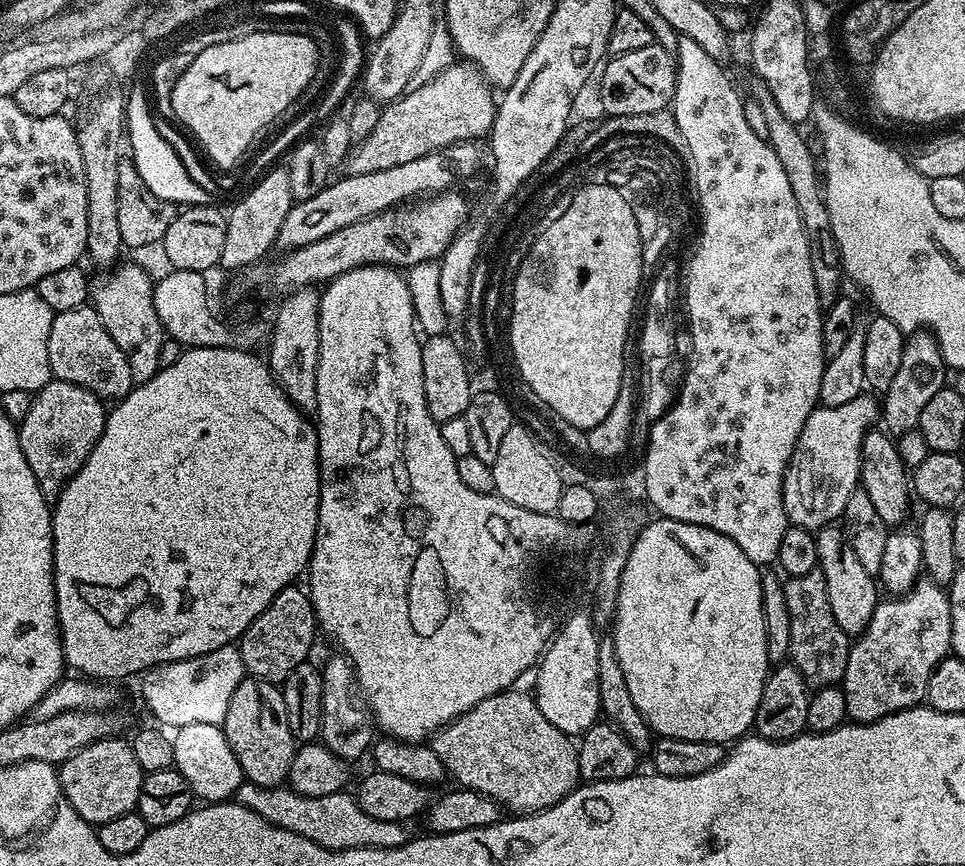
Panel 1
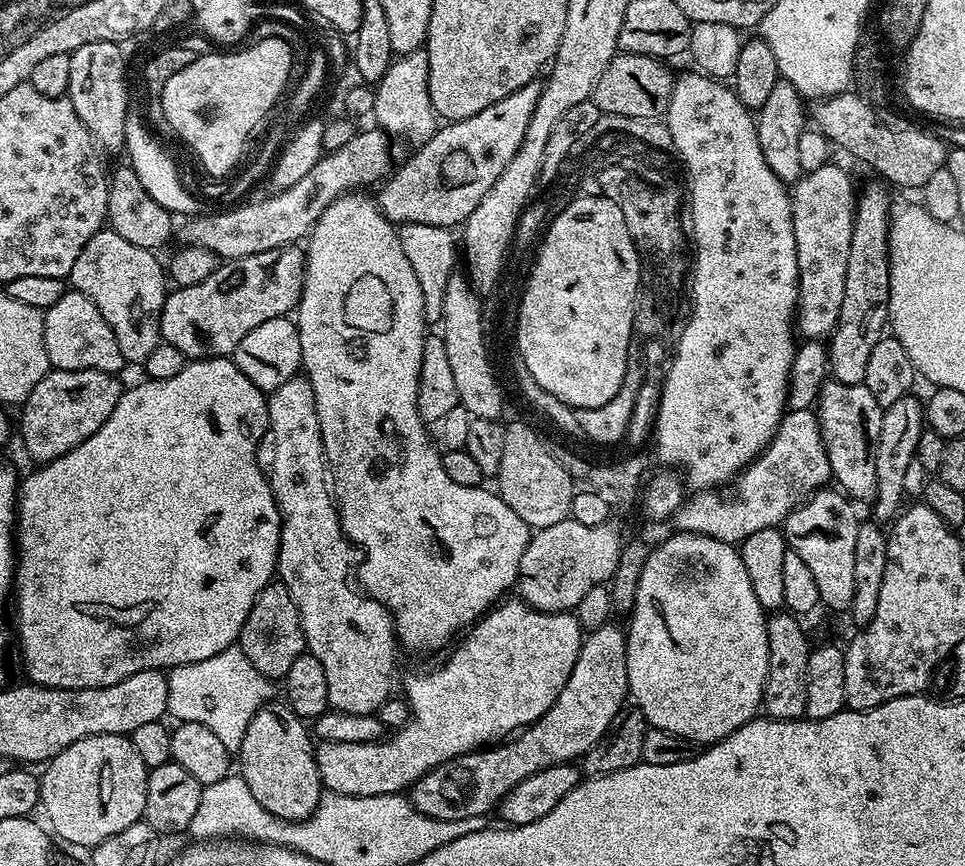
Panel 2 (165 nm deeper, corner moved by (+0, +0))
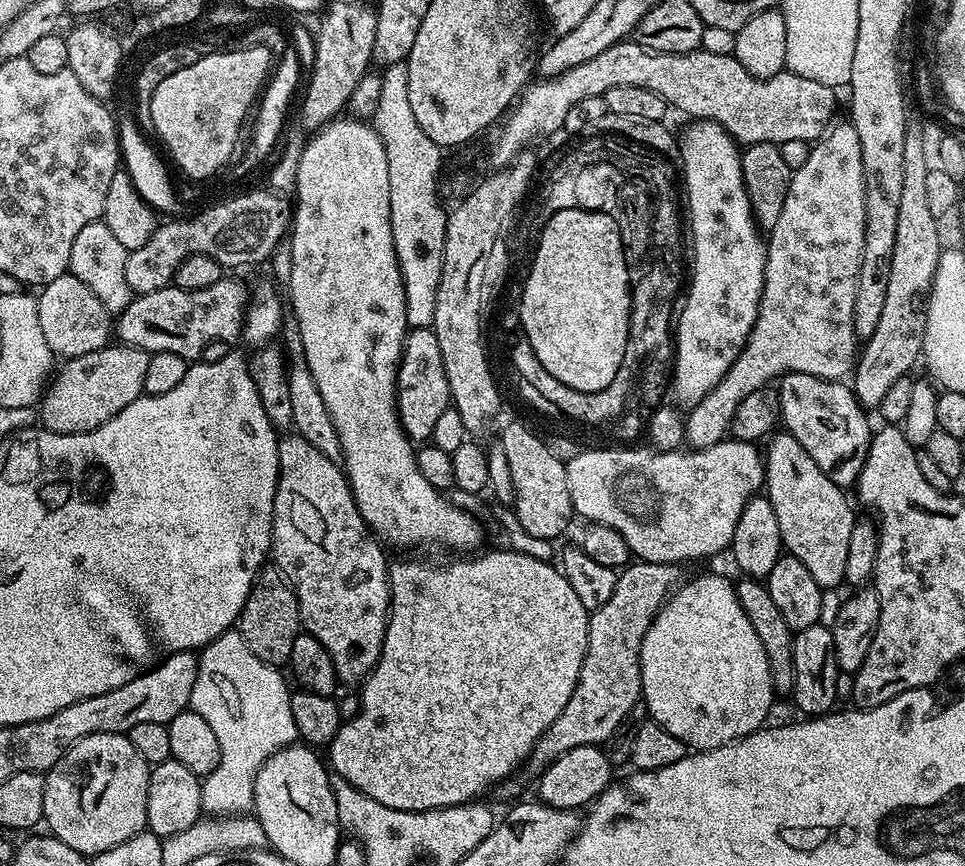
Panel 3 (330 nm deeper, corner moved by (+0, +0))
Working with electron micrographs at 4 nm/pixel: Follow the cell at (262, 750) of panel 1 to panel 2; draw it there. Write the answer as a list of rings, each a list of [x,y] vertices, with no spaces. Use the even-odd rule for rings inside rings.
[[[276,703],[262,705],[258,714],[254,714],[254,718],[250,720],[250,726],[246,728],[246,738],[242,738],[238,753],[238,774],[244,779],[246,786],[250,786],[250,794],[254,794],[254,798],[258,798],[258,802],[270,814],[280,820],[307,820],[310,814],[314,814],[322,791],[314,740],[310,735],[309,725],[294,715],[287,703]]]

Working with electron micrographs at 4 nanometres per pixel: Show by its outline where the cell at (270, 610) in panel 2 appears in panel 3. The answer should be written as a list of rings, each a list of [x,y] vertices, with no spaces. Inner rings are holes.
[[[265,566],[257,574],[240,611],[238,630],[242,638],[246,638],[246,646],[250,646],[250,650],[254,650],[254,654],[258,654],[262,662],[277,666],[288,664],[290,649],[294,647],[294,638],[298,638],[302,625],[296,595],[279,568]]]

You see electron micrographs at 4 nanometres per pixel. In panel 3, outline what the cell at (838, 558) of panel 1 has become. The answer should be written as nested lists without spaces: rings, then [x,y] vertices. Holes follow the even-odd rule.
[[[787,430],[777,431],[767,444],[768,452],[766,448],[763,453],[764,488],[778,518],[781,542],[787,555],[798,558],[798,562],[810,570],[820,588],[831,590],[839,584],[843,585],[850,530],[854,530],[858,519],[844,497],[847,496],[845,489],[830,482],[830,478],[818,470],[818,462],[814,462],[814,458],[802,450],[798,438],[791,436]]]

